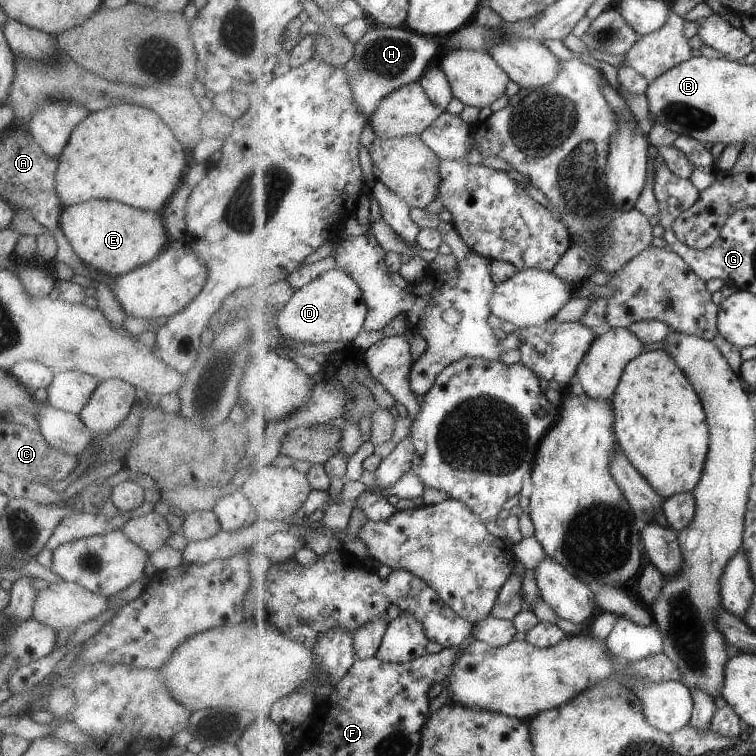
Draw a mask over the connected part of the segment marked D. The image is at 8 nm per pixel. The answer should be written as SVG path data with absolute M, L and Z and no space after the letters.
M343 269L325 270L296 291L278 316L279 334L300 345L306 343L351 341L364 330L368 304L361 285Z

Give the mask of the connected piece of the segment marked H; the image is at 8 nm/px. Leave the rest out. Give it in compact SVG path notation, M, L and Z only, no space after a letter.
M377 25L355 42L355 54L343 67L348 72L349 82L354 88L356 103L370 118L379 103L398 88L413 81L419 81L429 64L441 57L439 38L430 37L407 26L388 27Z

